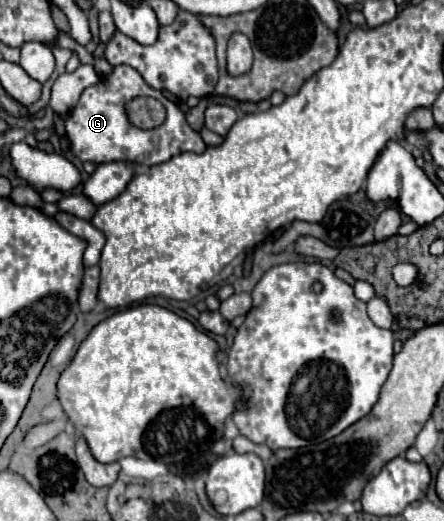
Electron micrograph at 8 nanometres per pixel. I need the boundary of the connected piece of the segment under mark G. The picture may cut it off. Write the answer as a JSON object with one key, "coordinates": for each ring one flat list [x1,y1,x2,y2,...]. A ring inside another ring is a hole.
{"coordinates":[[128,65,114,67,112,75,104,77,100,83,84,89,78,105,74,111,66,117,66,135,70,139,72,151,82,161,92,163,110,163,110,161,132,161,136,165,158,165,174,155,192,151,202,153,206,149,206,143,202,141,200,133,192,131,190,125,184,119,184,113,178,109,176,103,166,99,160,91,148,87,140,73],[134,97,154,97,162,101,166,107,166,121,156,129,140,129,134,127,126,115,126,103]]}

